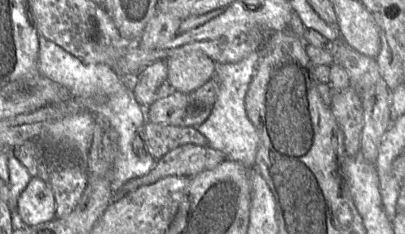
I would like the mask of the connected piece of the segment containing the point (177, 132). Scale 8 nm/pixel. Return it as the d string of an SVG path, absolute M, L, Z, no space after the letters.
M147 122L139 135L145 143L147 152L155 160L183 145L208 146L207 139L196 127L176 127Z

